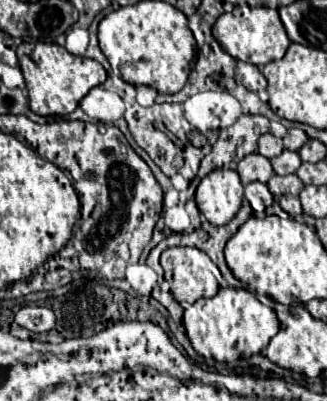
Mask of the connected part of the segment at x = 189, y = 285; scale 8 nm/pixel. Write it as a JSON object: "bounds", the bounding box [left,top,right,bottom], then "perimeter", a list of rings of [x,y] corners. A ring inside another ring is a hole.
{"bounds":[160,247,228,303],"perimeter":[[[170,247],[170,249],[166,249],[164,253],[162,253],[162,257],[160,257],[160,265],[164,267],[164,271],[166,271],[166,279],[170,281],[170,293],[172,293],[172,297],[178,301],[178,303],[194,303],[196,299],[200,299],[200,297],[214,297],[220,289],[228,289],[222,288],[220,286],[221,273],[216,265],[210,261],[210,257],[206,255],[206,253],[202,253],[200,249],[194,249],[194,247]]]}

